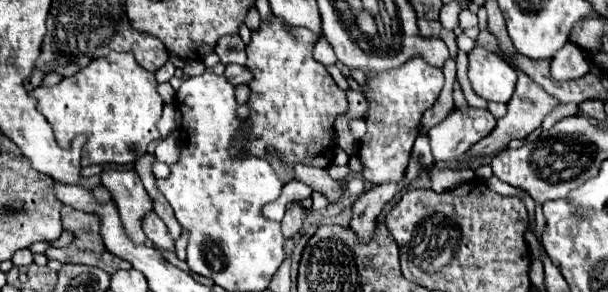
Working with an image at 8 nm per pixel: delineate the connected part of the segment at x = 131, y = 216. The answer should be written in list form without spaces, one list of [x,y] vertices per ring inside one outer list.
[[[111,170],[101,176],[101,182],[109,188],[129,238],[137,244],[143,244],[147,240],[147,236],[143,234],[141,220],[149,210],[153,210],[153,200],[147,194],[147,190],[143,188],[137,174]]]

